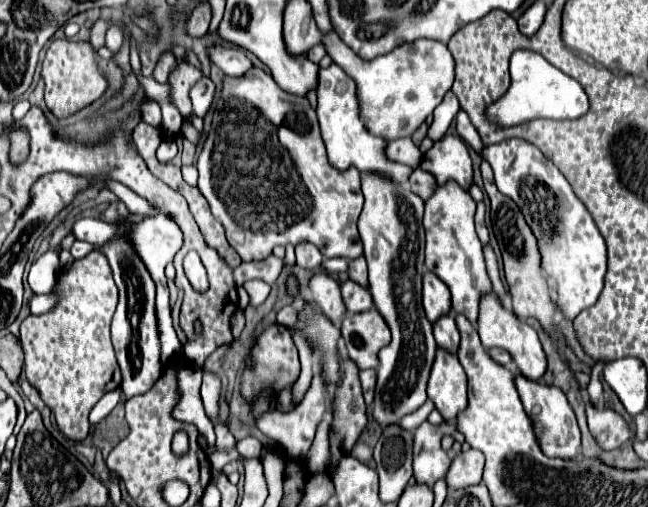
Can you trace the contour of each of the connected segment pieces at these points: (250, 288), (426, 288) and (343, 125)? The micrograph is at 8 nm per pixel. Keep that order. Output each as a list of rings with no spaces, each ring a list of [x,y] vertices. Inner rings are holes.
[[[259,279],[248,280],[245,282],[243,287],[249,295],[249,305],[254,307],[259,306],[259,304],[263,304],[263,302],[265,302],[265,298],[269,296],[269,292],[271,292],[271,286],[269,286],[267,282],[263,282],[263,280]]]
[[[427,272],[423,278],[423,308],[431,324],[451,312],[451,294],[433,272]]]
[[[331,64],[329,68],[321,68],[319,70],[319,82],[317,82],[317,118],[321,124],[321,132],[323,132],[323,142],[327,146],[327,156],[329,162],[339,168],[345,170],[349,166],[355,166],[357,170],[365,172],[365,170],[377,170],[383,176],[389,176],[397,182],[407,182],[413,168],[405,166],[405,164],[397,164],[397,162],[389,162],[383,154],[383,148],[387,146],[387,142],[383,138],[377,138],[373,134],[369,134],[363,126],[363,122],[359,120],[359,108],[357,108],[357,96],[355,96],[355,82],[337,66]]]

